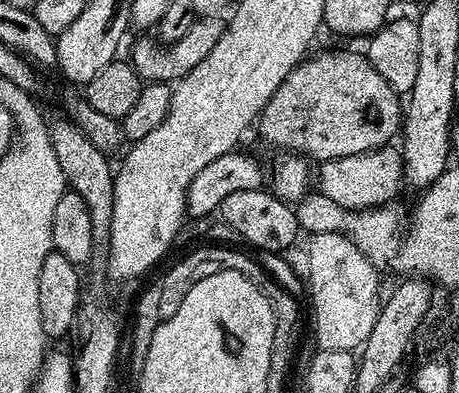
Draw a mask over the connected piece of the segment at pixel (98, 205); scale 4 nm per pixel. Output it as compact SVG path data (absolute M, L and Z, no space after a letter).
M62 121L53 123L51 127L55 157L59 157L59 169L63 169L63 177L68 190L79 193L89 210L93 238L97 241L108 240L109 226L113 216L113 177L114 168L109 168L110 156L100 151L74 123Z

